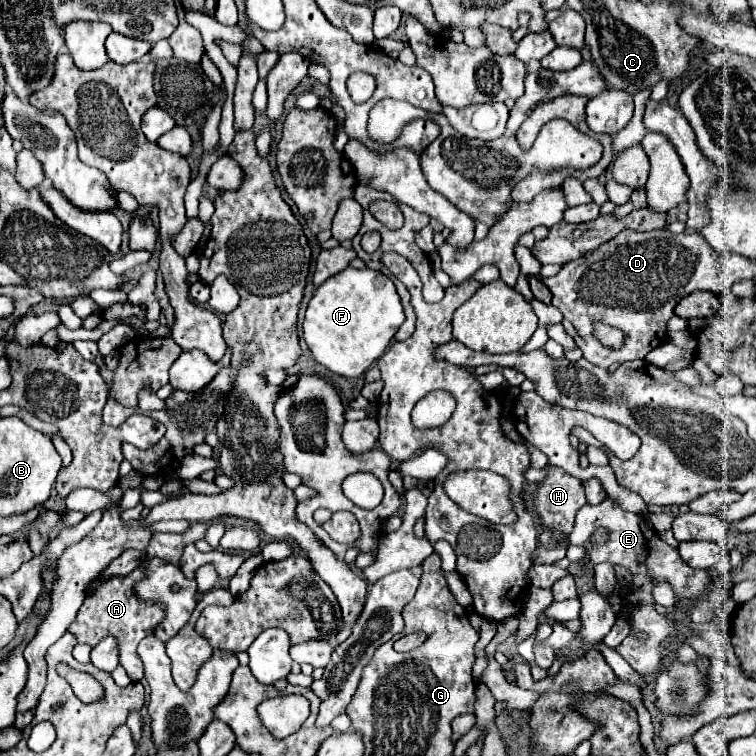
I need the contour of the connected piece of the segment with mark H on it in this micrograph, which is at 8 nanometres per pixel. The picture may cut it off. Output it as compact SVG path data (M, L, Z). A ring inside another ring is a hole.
M548 465L544 481L534 491L534 509L542 527L569 535L573 531L574 517L582 505L586 505L582 481L554 465Z

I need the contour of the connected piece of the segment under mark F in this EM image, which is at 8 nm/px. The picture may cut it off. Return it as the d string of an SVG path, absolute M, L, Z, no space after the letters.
M346 267L314 291L302 329L304 341L320 365L342 377L360 377L384 355L402 321L404 309L400 297L386 275Z

